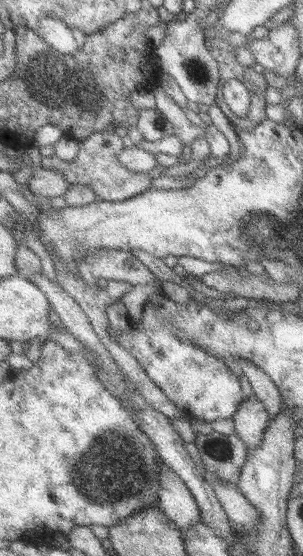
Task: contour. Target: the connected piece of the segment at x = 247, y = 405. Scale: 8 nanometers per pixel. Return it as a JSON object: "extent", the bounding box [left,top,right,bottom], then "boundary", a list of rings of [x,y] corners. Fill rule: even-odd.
{"extent":[233,396,268,451],"boundary":[[[254,396],[245,398],[233,415],[233,434],[247,451],[258,447],[268,425],[268,416]]]}

